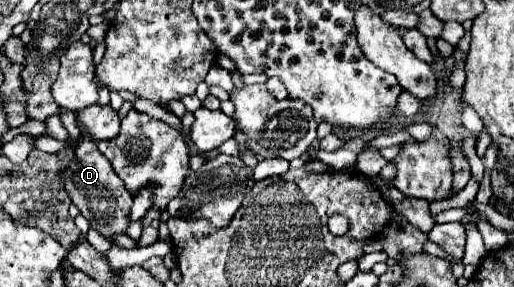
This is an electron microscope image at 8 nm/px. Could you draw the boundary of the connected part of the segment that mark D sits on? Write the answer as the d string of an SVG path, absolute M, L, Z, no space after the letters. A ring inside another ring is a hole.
M83 132L85 138L81 138L79 146L75 148L75 160L63 170L63 186L67 188L67 194L71 202L79 208L79 212L89 220L91 228L99 230L107 240L111 240L111 234L125 232L129 226L129 208L131 208L131 194L125 190L123 180L115 176L109 160L97 150L95 142Z

